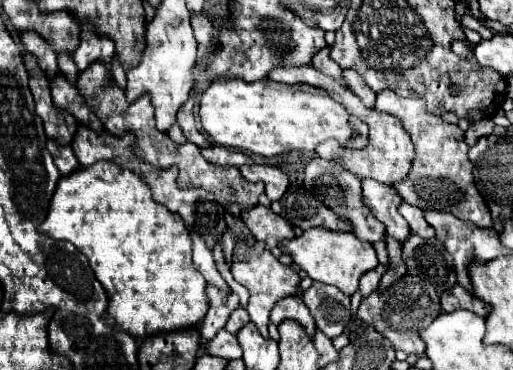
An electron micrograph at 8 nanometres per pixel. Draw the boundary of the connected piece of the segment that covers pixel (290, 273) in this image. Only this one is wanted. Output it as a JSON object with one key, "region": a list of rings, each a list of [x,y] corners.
{"region":[[[237,240],[235,248],[233,248],[233,262],[231,262],[231,274],[233,278],[243,284],[251,298],[249,298],[249,306],[247,306],[247,312],[251,316],[251,322],[255,322],[255,326],[259,328],[259,332],[263,336],[267,336],[267,324],[269,324],[269,312],[273,308],[273,304],[279,300],[279,298],[285,298],[285,296],[291,296],[297,292],[297,286],[299,286],[299,274],[295,270],[291,270],[289,266],[283,266],[279,264],[279,260],[269,252],[265,250],[263,242],[255,242],[255,244],[249,244],[247,240]]]}

